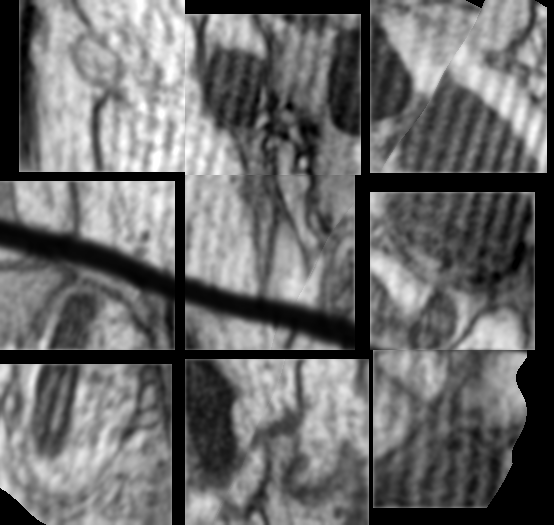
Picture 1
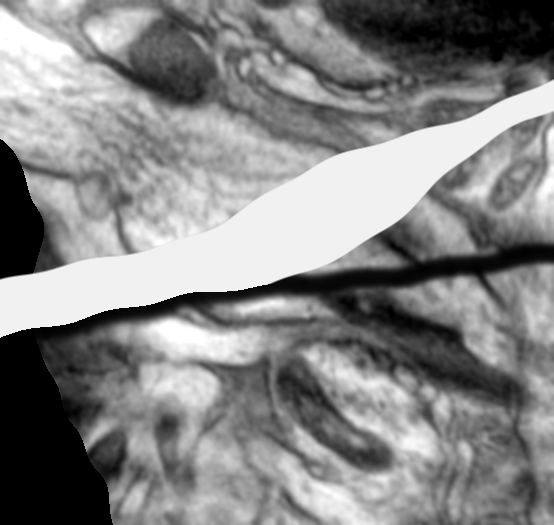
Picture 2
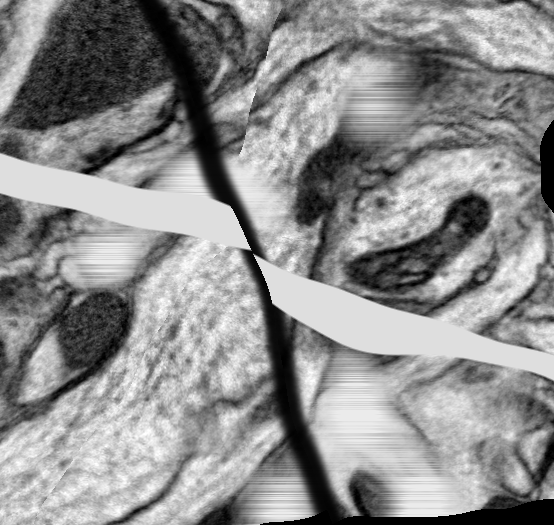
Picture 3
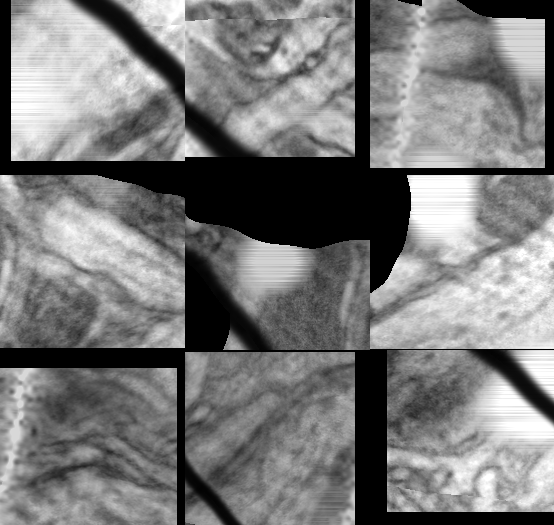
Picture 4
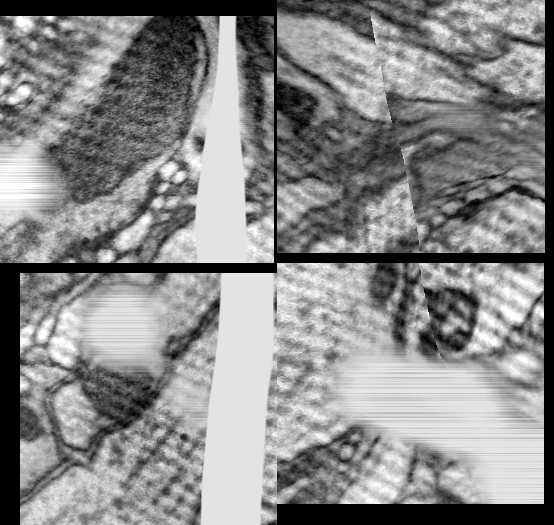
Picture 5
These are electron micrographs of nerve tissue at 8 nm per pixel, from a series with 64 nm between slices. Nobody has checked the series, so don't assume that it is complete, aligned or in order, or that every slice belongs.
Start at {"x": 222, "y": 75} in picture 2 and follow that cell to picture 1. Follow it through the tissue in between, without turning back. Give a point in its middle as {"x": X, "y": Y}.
{"x": 263, "y": 117}

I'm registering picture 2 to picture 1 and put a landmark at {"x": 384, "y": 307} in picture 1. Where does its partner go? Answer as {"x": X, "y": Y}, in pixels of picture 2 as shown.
{"x": 469, "y": 109}

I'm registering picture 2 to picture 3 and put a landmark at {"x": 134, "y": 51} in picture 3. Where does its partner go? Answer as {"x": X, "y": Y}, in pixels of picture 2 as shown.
{"x": 425, "y": 40}

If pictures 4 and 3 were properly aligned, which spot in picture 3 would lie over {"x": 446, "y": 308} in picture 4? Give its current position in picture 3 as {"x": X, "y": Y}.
{"x": 18, "y": 455}

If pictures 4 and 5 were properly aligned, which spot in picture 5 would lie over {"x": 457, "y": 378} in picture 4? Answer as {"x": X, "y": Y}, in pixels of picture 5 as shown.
{"x": 16, "y": 238}

